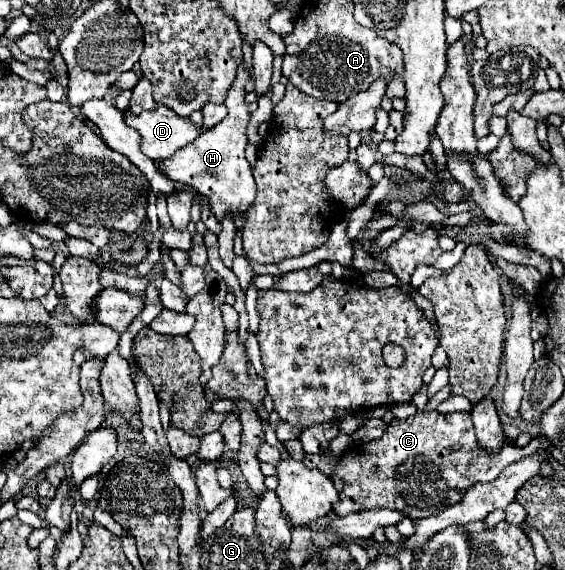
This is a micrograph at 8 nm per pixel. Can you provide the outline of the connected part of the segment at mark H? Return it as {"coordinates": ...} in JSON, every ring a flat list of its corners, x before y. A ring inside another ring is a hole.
{"coordinates":[[242,61,238,67,236,81,230,87,224,101,228,107,226,119,220,121,216,127,204,131,204,135,196,137,192,143,176,151,170,159,160,161,160,169,170,179,190,185,210,199,218,221,222,221,222,217,228,211,232,211,234,215,238,215,240,211,246,211,256,197,256,183,252,179,252,169,244,157,244,149,248,145,246,129,250,123,250,107,246,103,246,89,244,89,248,81,250,81,250,71]]}

